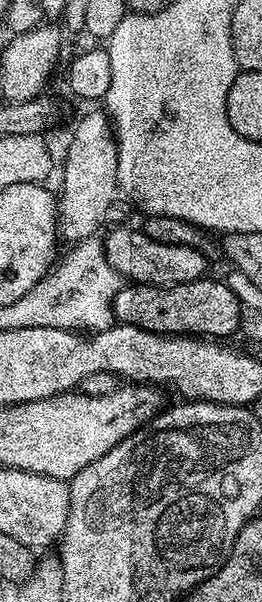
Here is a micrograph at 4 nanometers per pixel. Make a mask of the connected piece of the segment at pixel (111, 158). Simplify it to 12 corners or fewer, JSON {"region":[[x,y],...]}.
{"region":[[88,112],[64,160],[58,232],[97,235],[118,192],[111,119]]}

